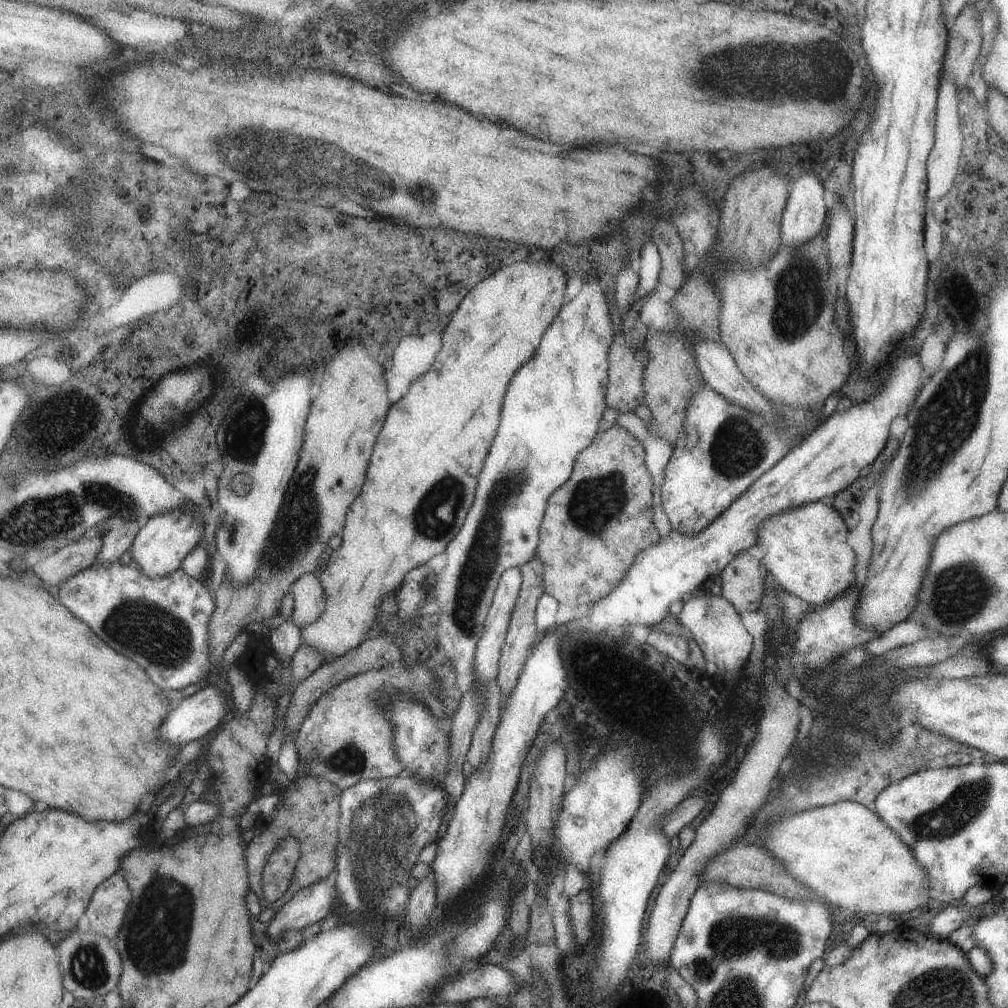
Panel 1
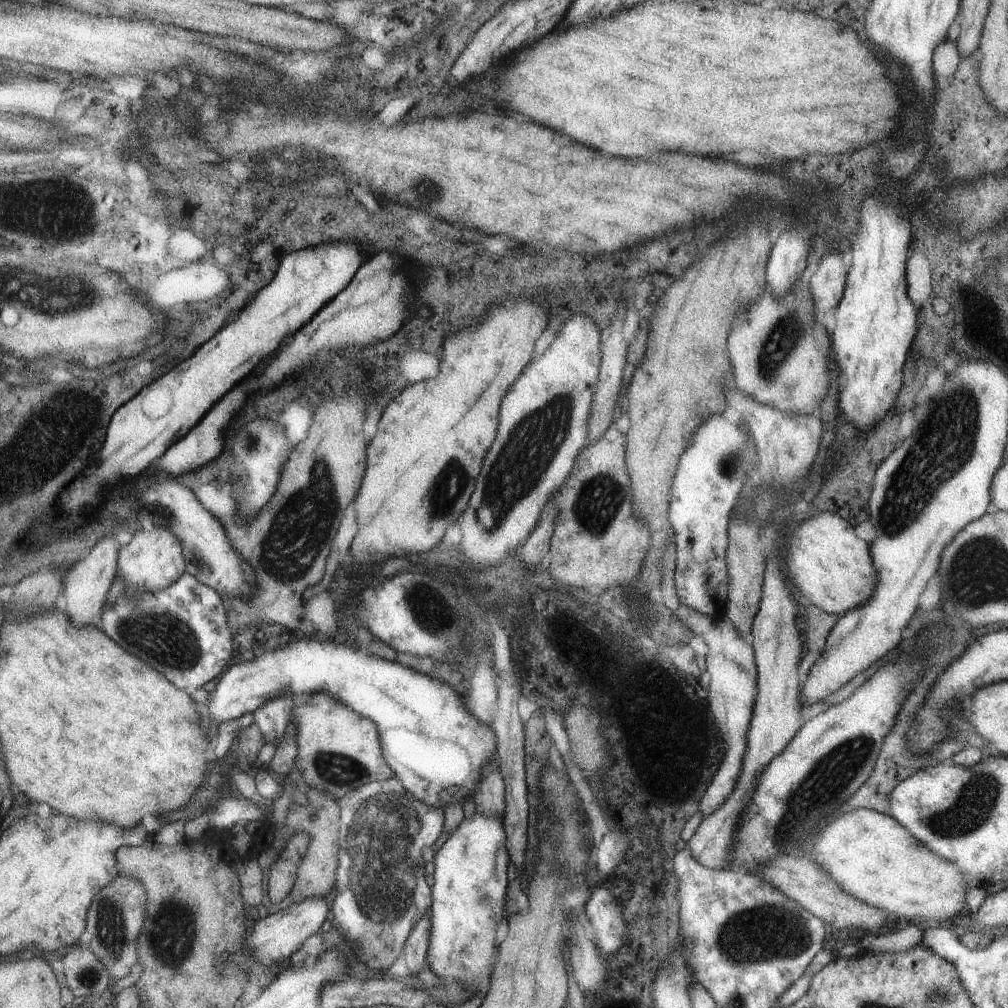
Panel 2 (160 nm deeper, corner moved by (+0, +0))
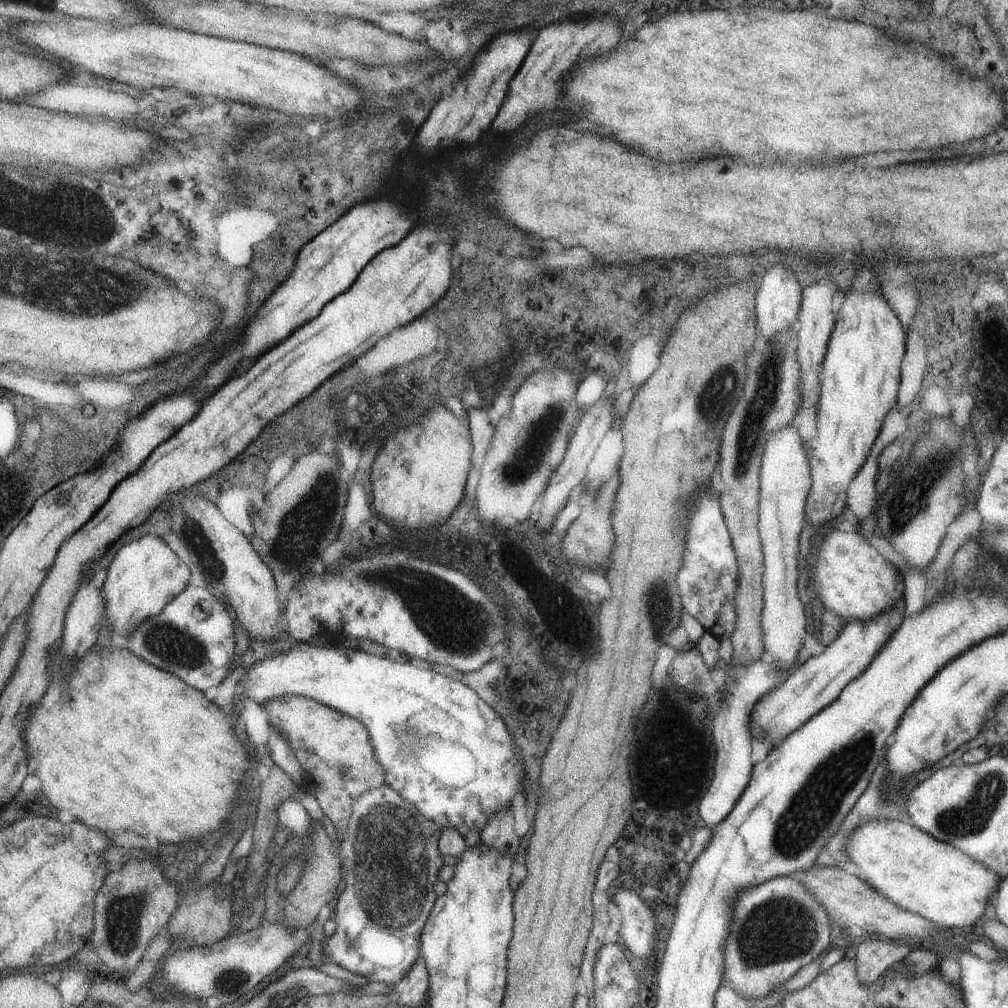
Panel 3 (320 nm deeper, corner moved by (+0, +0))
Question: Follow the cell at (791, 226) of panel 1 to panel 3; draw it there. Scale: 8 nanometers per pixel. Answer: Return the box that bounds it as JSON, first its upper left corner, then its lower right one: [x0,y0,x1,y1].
[754,262,802,340]

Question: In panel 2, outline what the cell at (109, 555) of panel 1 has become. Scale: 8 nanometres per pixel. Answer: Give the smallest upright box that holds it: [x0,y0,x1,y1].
[62,535,119,628]

